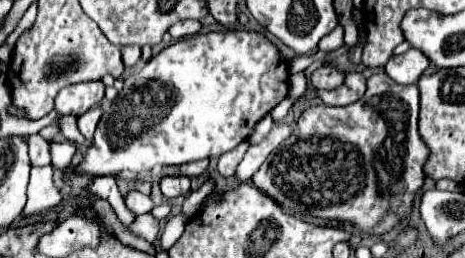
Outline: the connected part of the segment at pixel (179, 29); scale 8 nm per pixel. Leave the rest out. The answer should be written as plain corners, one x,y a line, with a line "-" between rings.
180,20
180,22
176,22
174,26
170,26
168,32
170,32
170,36
172,36
174,40
180,40
180,38
198,34
200,28
202,28
202,24
200,24
198,20

